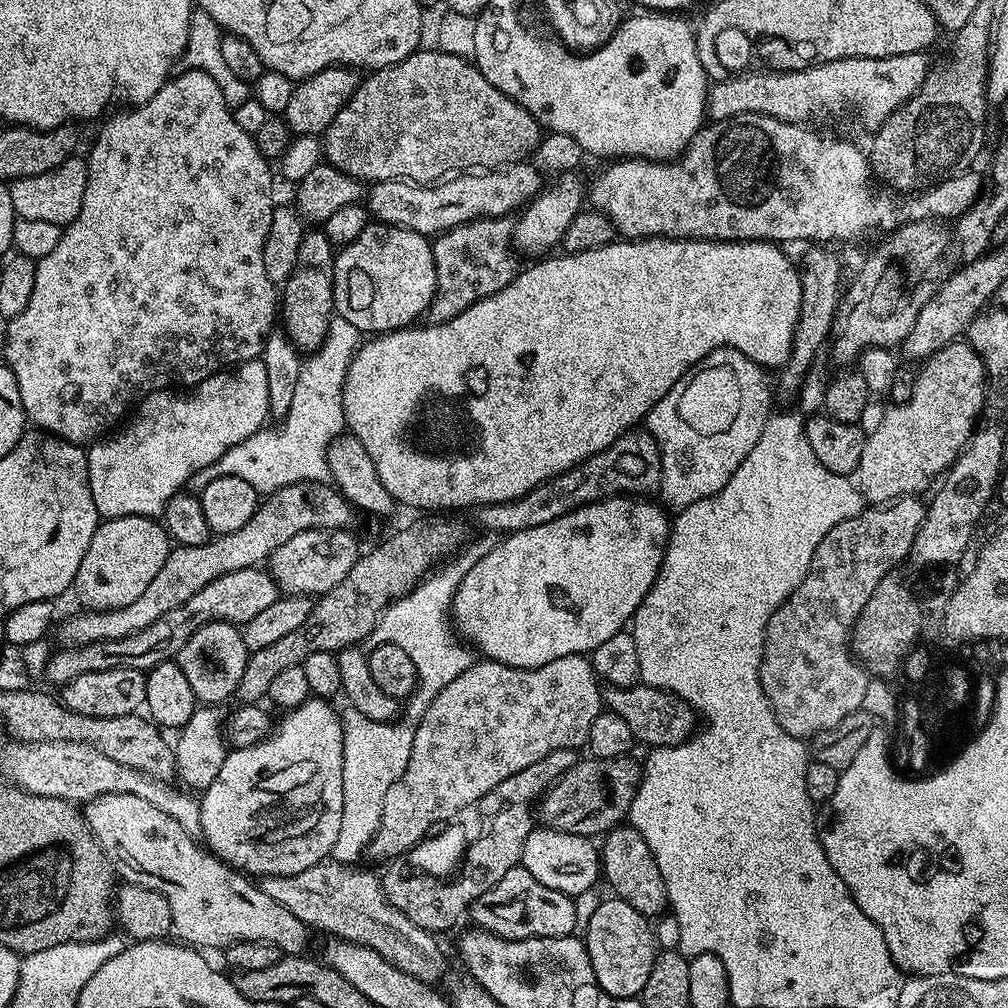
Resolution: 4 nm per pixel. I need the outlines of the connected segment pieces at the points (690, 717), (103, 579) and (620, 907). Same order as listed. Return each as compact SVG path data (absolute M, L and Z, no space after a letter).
M641 682L634 688L605 687L602 700L607 711L618 714L618 718L626 718L626 726L630 726L633 737L644 744L652 744L653 749L666 748L683 744L697 731L697 713L692 705L677 698L671 692L663 692L660 688L649 688Z
M114 516L97 523L96 532L84 551L80 569L76 571L74 592L85 609L109 612L130 606L146 594L146 586L154 582L158 570L166 562L170 537L163 523L150 516Z
M601 899L582 939L588 948L590 966L594 966L594 978L602 991L618 998L639 997L658 955L657 940L649 917L634 910L634 906L624 900Z

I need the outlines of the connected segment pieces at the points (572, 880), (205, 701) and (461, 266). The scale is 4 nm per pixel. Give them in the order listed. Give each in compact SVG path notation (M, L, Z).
M537 827L526 838L522 866L542 886L556 890L564 896L578 897L583 892L596 888L596 879L602 876L602 865L597 845L589 837L579 836L576 832L555 832L553 828Z
M214 620L203 624L180 647L174 660L180 665L182 674L186 674L186 682L190 682L190 690L194 690L197 701L204 706L220 706L223 700L231 701L235 697L249 655L241 629L234 624L225 624L223 620Z
M506 216L471 220L462 226L441 232L431 241L436 267L436 292L426 316L431 323L450 322L462 310L474 306L482 298L502 290L518 274L517 253L512 242L513 221Z

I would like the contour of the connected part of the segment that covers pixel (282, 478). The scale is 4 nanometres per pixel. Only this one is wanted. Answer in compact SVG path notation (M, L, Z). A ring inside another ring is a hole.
M339 314L333 315L323 346L311 353L300 365L292 408L283 417L281 428L277 432L261 430L246 437L242 441L244 448L234 446L236 452L232 452L232 456L224 456L216 463L206 466L208 472L198 470L200 476L193 474L196 480L188 480L187 491L192 494L200 493L212 481L212 472L220 472L220 468L224 468L229 476L250 482L250 486L254 486L260 494L271 494L279 488L285 488L287 484L303 484L305 480L327 481L328 446L346 428L344 379L348 373L348 363L361 343L362 333L350 322L346 322L346 318Z

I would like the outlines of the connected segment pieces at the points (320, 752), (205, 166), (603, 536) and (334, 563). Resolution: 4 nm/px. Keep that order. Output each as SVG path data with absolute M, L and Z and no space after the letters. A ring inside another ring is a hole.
M309 698L301 708L291 709L285 715L288 717L281 724L279 721L278 730L273 731L272 735L263 740L261 744L229 751L222 762L222 770L218 770L218 778L214 778L214 782L209 788L203 789L202 795L199 797L202 840L207 851L224 861L229 868L252 878L289 876L321 863L331 853L334 842L338 838L338 826L342 824L342 802L344 799L342 798L342 726L338 712L335 712L328 704L331 703L324 698Z
M193 68L181 71L179 74L181 76L173 75L165 80L163 86L146 103L129 107L127 109L129 112L114 113L101 126L100 133L97 134L96 141L92 144L92 149L89 150L88 156L86 155L88 177L86 178L86 190L82 194L82 202L80 203L78 214L73 218L72 223L63 229L60 240L57 242L54 250L50 251L50 254L46 254L45 257L35 261L36 277L30 280L27 303L8 324L6 354L8 354L9 364L12 366L12 376L16 379L16 388L20 391L20 404L24 407L25 414L36 423L33 425L37 429L43 430L45 433L59 439L67 440L69 444L84 446L89 442L95 441L103 433L100 431L107 424L114 423L128 407L131 409L133 405L143 400L144 397L152 392L162 392L171 389L173 386L195 386L201 384L207 376L214 376L221 370L228 370L235 365L245 364L247 360L257 359L263 350L264 341L269 336L269 333L273 331L272 319L277 319L278 316L278 288L277 285L270 282L270 278L266 278L266 266L262 262L262 250L266 242L266 234L270 230L270 218L272 217L272 209L274 207L274 201L272 201L272 172L268 169L270 161L259 153L253 133L251 131L247 132L232 117L235 116L233 109L228 107L226 98L222 98L222 90L218 90L218 82L214 82L214 78L210 78L210 74L206 74L202 70L194 70Z
M624 494L609 496L607 500L600 500L596 504L584 504L581 508L575 508L573 512L562 518L554 518L554 522L546 522L542 526L534 526L521 532L505 535L501 539L504 540L501 544L496 544L493 548L489 547L482 559L460 579L460 584L456 587L456 595L453 596L450 605L450 616L454 621L455 631L469 645L475 646L477 649L480 647L488 655L485 657L489 661L509 664L512 668L532 669L542 666L546 662L554 662L558 658L590 654L598 646L602 646L602 642L614 638L614 634L625 631L626 625L635 616L638 606L654 586L660 563L664 557L664 549L668 547L670 516L667 514L669 515L669 513L659 503L657 503L658 505L651 504L648 500L651 499L629 498Z
M315 528L302 530L294 534L290 542L282 542L282 546L278 546L266 561L276 587L289 596L309 598L319 598L334 590L334 586L354 570L362 555L362 547L350 533L342 528Z

